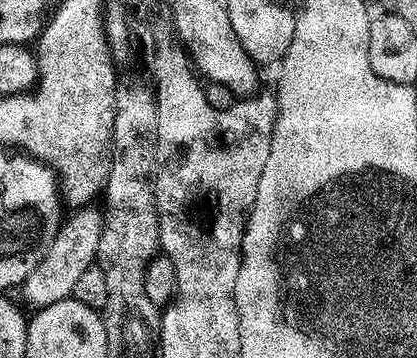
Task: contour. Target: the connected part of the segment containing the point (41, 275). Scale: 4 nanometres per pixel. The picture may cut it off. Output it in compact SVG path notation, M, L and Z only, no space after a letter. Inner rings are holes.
M90 204L74 209L70 214L73 215L70 218L68 215L62 221L61 230L55 236L47 256L43 256L35 272L31 272L31 276L27 276L27 280L19 287L19 293L25 297L26 307L40 308L47 304L59 304L59 300L64 298L72 298L79 276L83 276L83 272L96 263L101 233L105 227L102 211Z

